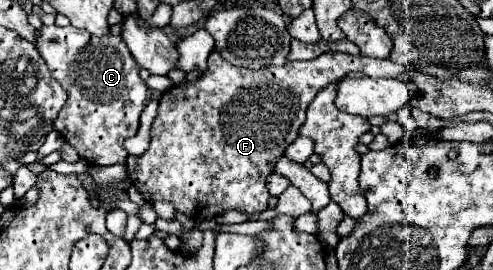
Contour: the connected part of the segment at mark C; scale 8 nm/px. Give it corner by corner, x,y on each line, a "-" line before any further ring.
42,27
36,31
36,49
46,61
52,77
66,89
68,101
54,119
54,129
78,151
80,159
90,165
116,165
124,163
128,151
124,149
124,139
136,135
138,119
146,103
150,101
150,87
140,79
140,65
130,55
122,37
114,35
88,35
84,29
76,27

